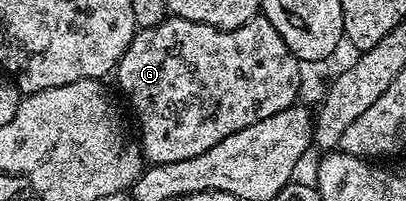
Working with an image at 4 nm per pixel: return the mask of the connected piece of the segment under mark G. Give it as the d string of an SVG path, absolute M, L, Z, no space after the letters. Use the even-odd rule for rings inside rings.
M167 16L155 27L139 29L135 33L132 44L128 44L124 56L118 61L116 79L118 78L118 86L122 89L123 96L130 101L130 106L138 117L138 130L142 133L140 145L143 159L147 163L159 166L172 164L176 160L192 160L192 156L200 156L200 152L208 152L208 148L220 144L224 136L232 136L232 132L240 132L240 128L248 128L248 124L256 124L256 120L268 120L268 116L276 116L276 112L284 112L284 108L295 105L299 101L298 85L302 82L301 68L303 69L299 58L288 48L288 44L284 44L280 32L276 32L276 28L272 28L268 19L261 16L255 16L253 20L238 26L235 30L217 30L208 24Z

